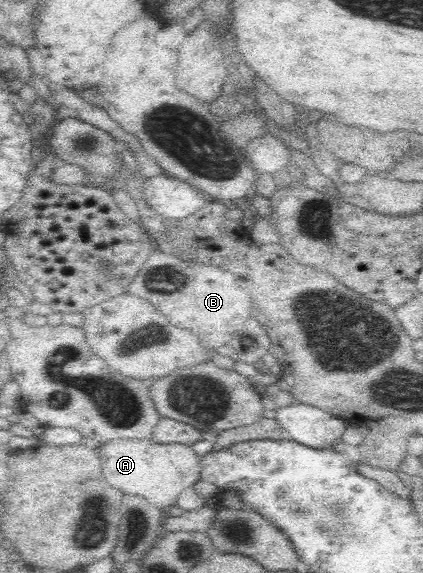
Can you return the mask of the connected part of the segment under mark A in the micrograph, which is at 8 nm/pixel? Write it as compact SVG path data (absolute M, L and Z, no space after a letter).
M116 439L108 445L100 447L102 457L102 473L106 481L132 495L140 495L148 499L148 503L165 510L174 506L183 489L201 479L200 456L192 451L190 445L180 443L150 443L144 441L132 441L132 439Z

